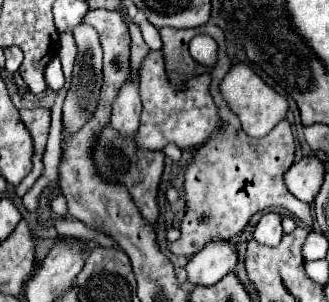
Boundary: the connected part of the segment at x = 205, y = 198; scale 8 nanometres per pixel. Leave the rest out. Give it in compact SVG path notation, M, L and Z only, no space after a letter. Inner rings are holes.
M206 23L206 25L196 27L196 29L162 27L160 35L162 35L162 43L164 43L162 51L164 51L164 59L166 59L166 65L168 65L170 79L182 81L186 75L210 73L210 77L212 77L212 97L214 97L214 103L220 109L222 121L226 121L226 127L220 129L218 135L214 135L208 141L208 145L202 145L196 151L196 155L194 155L194 159L192 159L192 163L186 171L186 181L184 181L186 215L182 219L182 229L180 229L182 237L176 243L168 243L168 249L174 255L192 257L194 253L198 253L206 245L206 241L210 241L214 237L222 237L222 239L236 237L246 227L248 219L254 213L270 209L270 207L288 209L298 219L312 225L310 205L296 199L284 185L284 173L290 169L290 165L294 161L294 137L292 137L292 131L290 131L290 123L284 119L266 137L254 139L254 137L248 137L246 133L242 133L238 117L230 111L230 105L226 101L222 101L220 83L222 83L222 77L230 71L230 59L224 51L224 33L214 23ZM200 33L210 35L218 43L218 61L212 69L194 61L190 51L188 51L190 39L194 35L200 35ZM204 215L208 215L208 221L202 221Z

